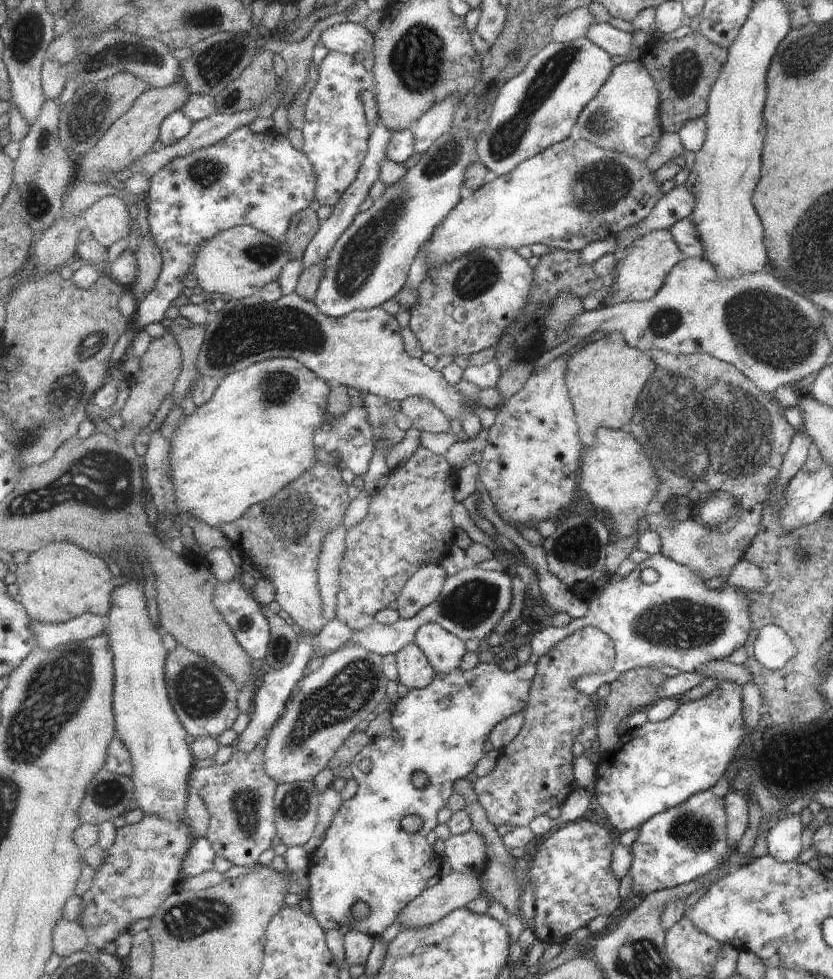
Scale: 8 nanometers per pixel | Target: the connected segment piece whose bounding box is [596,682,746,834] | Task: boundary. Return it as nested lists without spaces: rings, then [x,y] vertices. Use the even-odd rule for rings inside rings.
[[[720,683],[710,695],[681,705],[670,719],[659,723],[649,721],[643,727],[630,730],[617,737],[616,747],[602,752],[596,796],[617,834],[642,828],[651,818],[688,802],[692,796],[707,791],[722,778],[746,734],[740,687],[736,683]]]

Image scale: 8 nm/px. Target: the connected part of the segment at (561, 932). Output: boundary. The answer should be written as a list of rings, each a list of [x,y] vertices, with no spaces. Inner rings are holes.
[[[588,819],[554,829],[545,837],[534,860],[534,865],[524,873],[529,878],[528,882],[532,882],[536,889],[536,936],[538,940],[548,944],[566,945],[576,930],[589,928],[591,922],[600,915],[612,916],[620,908],[622,904],[620,879],[612,868],[617,845],[617,835],[608,826],[600,826]]]

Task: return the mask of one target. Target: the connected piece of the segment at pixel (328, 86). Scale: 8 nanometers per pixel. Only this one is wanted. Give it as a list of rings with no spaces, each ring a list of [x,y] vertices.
[[[330,51],[320,65],[319,86],[312,93],[308,103],[307,123],[303,128],[305,153],[315,164],[319,185],[317,198],[322,205],[335,206],[343,199],[348,188],[359,179],[360,171],[367,162],[372,122],[367,115],[365,100],[368,91],[377,88],[375,73],[352,55]]]

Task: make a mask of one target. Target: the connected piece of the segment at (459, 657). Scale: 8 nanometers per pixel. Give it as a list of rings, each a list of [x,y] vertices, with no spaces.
[[[438,623],[424,625],[414,643],[424,649],[439,673],[453,673],[462,669],[461,664],[468,654],[466,641]]]

